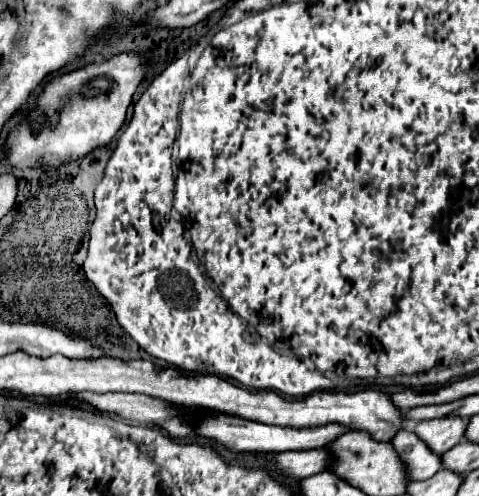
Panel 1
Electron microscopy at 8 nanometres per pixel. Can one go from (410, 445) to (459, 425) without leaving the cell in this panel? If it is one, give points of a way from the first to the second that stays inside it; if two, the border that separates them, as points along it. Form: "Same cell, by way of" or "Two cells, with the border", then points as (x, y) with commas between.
Two cells, with the border (412, 428), (416, 436), (419, 436), (419, 439), (423, 440), (424, 444), (427, 444), (428, 448), (432, 449), (432, 452), (441, 455)

